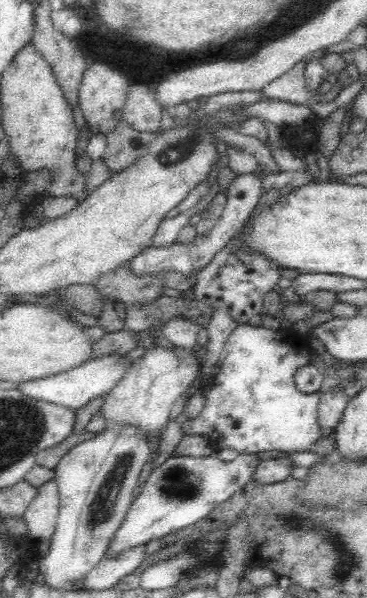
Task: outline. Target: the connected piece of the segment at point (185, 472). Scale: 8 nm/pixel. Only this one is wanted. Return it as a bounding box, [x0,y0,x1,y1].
[105,454,259,558]

